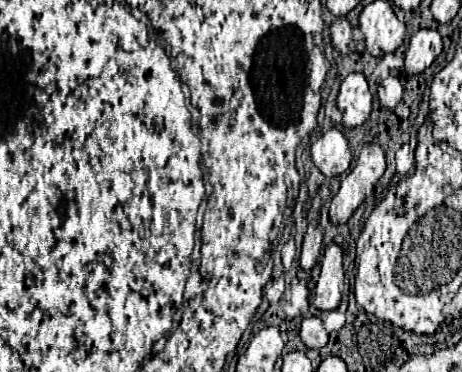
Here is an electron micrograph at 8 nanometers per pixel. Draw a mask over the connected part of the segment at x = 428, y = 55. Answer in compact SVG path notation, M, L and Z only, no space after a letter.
M418 30L410 46L406 50L404 68L406 74L420 74L424 68L428 68L442 52L442 36L438 30Z

